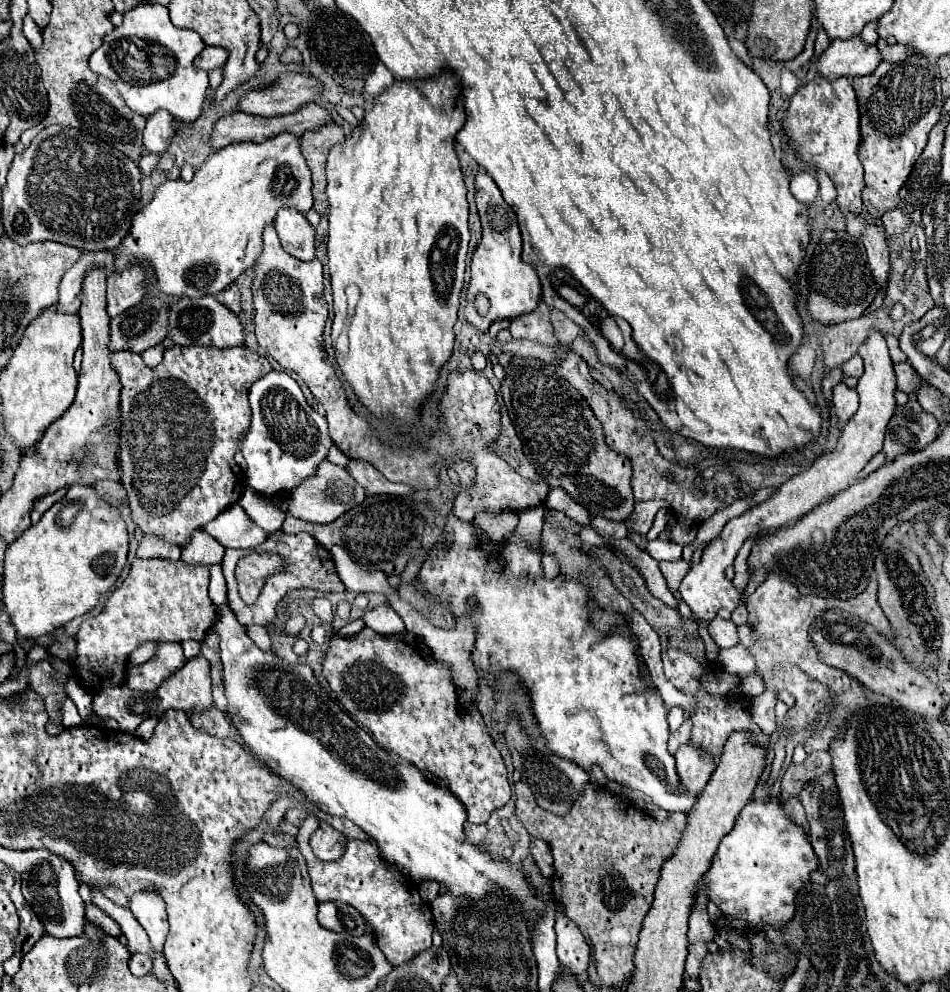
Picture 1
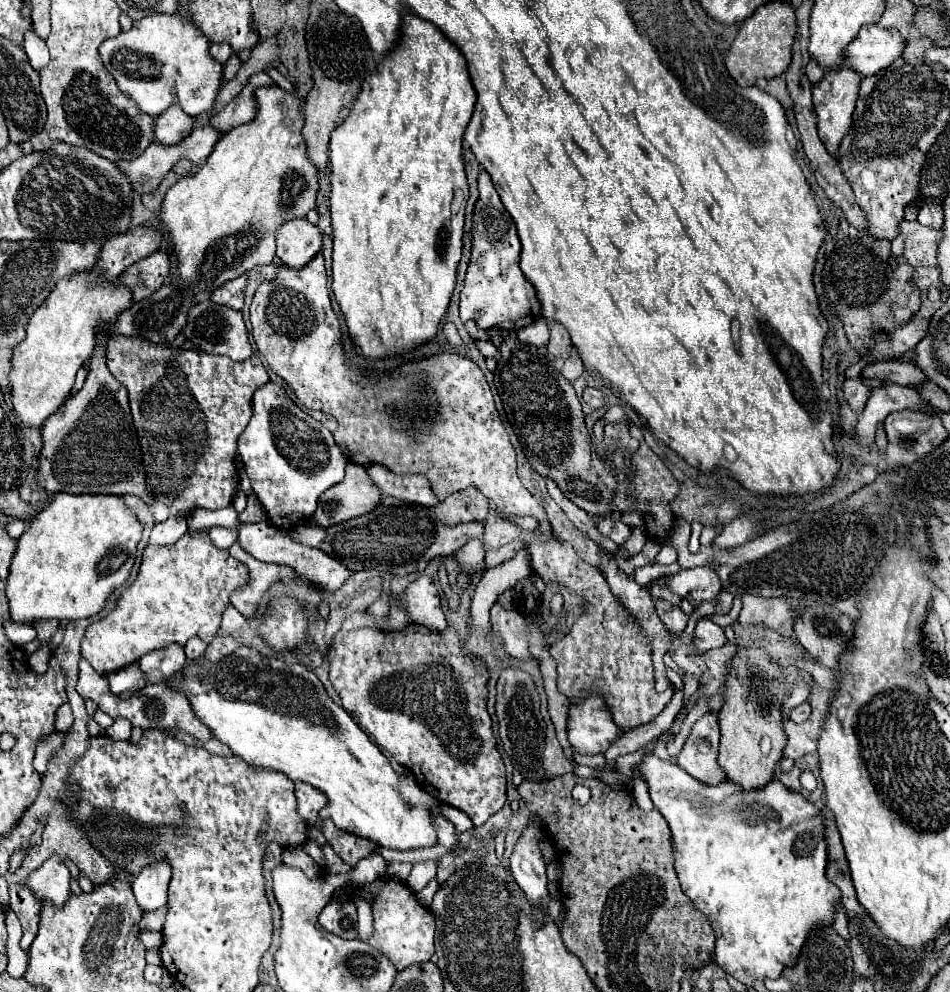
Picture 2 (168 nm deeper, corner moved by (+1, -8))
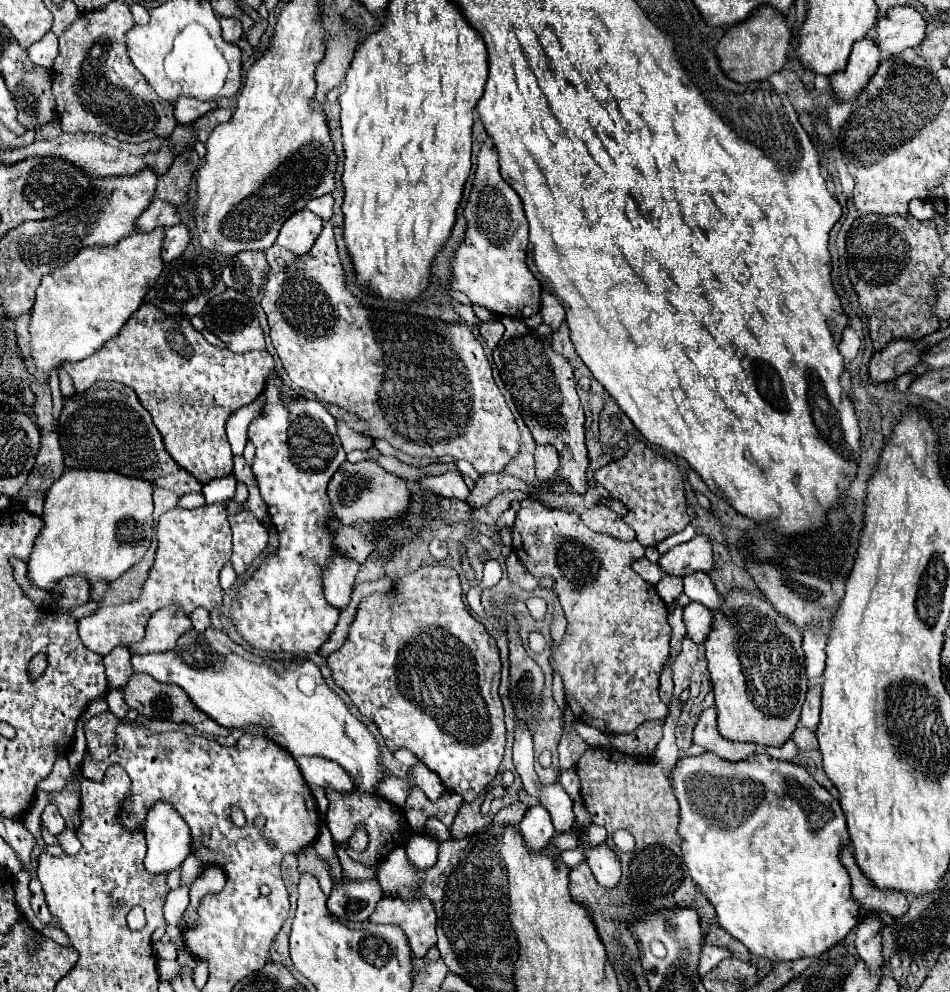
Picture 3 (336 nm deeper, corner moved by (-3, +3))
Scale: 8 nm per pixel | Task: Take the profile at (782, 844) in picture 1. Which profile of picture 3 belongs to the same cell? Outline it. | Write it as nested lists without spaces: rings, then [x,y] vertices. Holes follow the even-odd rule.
[[[705,752],[701,756],[687,756],[681,758],[675,768],[669,774],[673,782],[673,792],[679,800],[681,806],[681,824],[679,824],[679,834],[683,838],[683,858],[689,868],[691,878],[695,884],[701,888],[701,892],[707,896],[707,900],[713,904],[717,912],[717,920],[723,930],[727,930],[733,938],[737,938],[755,958],[767,958],[773,962],[783,962],[783,960],[799,960],[805,956],[819,956],[845,940],[845,936],[851,932],[853,926],[859,922],[859,902],[853,900],[851,894],[851,880],[845,870],[845,866],[839,862],[839,852],[849,844],[849,832],[845,828],[845,814],[839,806],[839,800],[835,800],[803,766],[793,764],[793,762],[783,762],[775,760],[769,754],[761,752],[755,756],[749,756],[739,762],[727,762],[721,760],[719,756]]]

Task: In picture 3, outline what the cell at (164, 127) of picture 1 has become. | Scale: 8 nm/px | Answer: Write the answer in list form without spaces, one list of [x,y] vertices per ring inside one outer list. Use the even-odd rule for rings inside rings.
[[[179,98],[175,102],[175,118],[179,124],[193,124],[199,116],[217,108],[217,102],[199,102],[195,98]]]

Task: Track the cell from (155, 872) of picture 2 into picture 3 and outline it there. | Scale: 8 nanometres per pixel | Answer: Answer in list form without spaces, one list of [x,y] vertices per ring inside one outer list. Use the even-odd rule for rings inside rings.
[[[155,802],[145,818],[145,836],[147,836],[147,856],[145,856],[145,868],[151,874],[161,874],[161,872],[171,872],[183,860],[187,854],[191,854],[191,832],[187,828],[187,822],[181,818],[181,814],[169,804],[169,802]]]

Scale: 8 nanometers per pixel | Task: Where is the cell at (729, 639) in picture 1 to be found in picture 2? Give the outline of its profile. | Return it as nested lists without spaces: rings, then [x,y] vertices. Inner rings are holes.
[[[711,619],[697,621],[695,627],[695,647],[701,651],[723,647],[727,643],[727,637],[719,625],[715,625]]]

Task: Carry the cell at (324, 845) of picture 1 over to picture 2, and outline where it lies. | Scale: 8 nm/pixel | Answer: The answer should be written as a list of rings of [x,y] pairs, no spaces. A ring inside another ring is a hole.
[[[323,821],[323,835],[327,839],[327,843],[333,847],[333,851],[345,861],[355,865],[357,861],[361,861],[363,857],[371,855],[375,849],[373,841],[361,839],[357,835],[347,835],[347,831],[339,831],[333,827],[333,823]]]

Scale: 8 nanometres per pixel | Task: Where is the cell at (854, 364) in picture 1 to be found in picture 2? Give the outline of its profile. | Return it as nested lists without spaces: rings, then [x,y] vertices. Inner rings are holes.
[[[879,361],[871,363],[861,371],[863,377],[875,377],[875,379],[891,379],[893,383],[913,387],[925,381],[925,375],[915,367],[915,363],[907,361]]]

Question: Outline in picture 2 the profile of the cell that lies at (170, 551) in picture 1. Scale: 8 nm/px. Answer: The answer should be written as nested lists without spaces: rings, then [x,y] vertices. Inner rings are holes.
[[[167,519],[163,523],[157,523],[149,535],[147,545],[153,547],[169,547],[177,543],[187,533],[187,521],[183,519]]]

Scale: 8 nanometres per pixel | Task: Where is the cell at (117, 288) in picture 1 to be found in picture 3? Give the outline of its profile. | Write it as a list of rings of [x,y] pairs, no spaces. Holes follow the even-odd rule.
[[[175,224],[167,228],[165,232],[165,244],[163,244],[163,260],[171,262],[183,254],[183,250],[189,246],[191,236],[189,228],[185,224]]]

